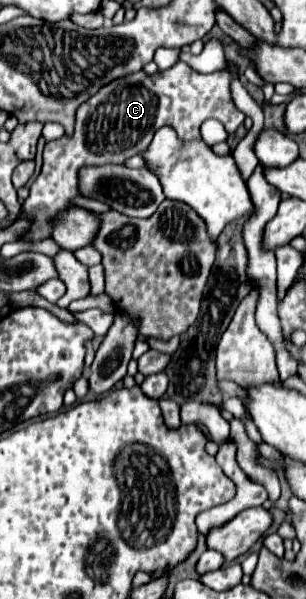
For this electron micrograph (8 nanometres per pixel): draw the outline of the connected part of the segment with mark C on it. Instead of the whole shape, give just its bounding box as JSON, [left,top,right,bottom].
[18,61,246,243]

